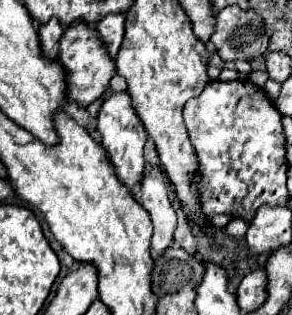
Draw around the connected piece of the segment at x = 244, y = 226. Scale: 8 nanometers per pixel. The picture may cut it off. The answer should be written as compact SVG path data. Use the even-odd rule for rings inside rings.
M232 220L228 226L226 226L226 234L232 236L232 238L242 238L248 230L250 222L248 220Z

